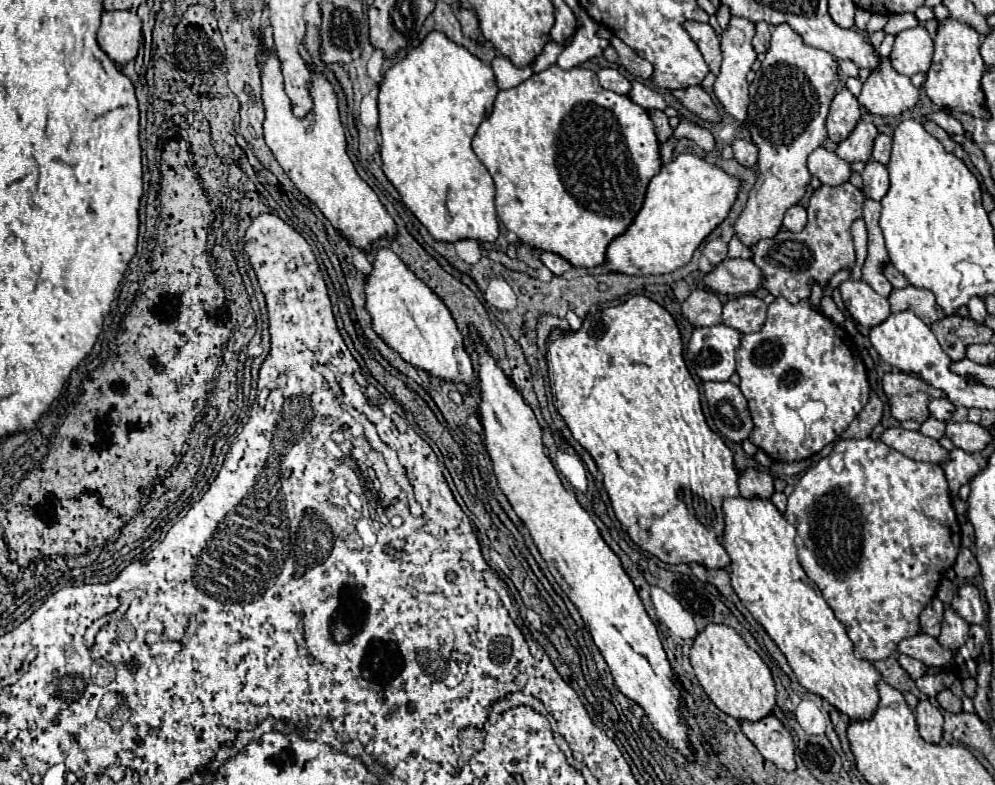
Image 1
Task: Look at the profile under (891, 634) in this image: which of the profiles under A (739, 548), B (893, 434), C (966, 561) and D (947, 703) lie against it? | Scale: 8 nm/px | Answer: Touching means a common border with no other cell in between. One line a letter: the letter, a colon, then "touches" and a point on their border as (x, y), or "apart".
A: touches (822, 593)
B: touches (906, 455)
C: touches (955, 558)
D: apart

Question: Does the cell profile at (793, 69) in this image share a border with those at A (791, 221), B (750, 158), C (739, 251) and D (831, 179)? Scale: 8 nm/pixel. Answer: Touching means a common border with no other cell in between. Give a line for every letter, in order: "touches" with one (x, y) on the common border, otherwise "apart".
A: touches (785, 213)
B: touches (757, 151)
C: touches (740, 241)
D: touches (807, 158)

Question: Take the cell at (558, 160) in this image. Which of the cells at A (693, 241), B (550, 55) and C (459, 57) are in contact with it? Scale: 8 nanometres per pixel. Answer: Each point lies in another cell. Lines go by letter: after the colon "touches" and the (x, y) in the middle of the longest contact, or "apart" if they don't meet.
A: touches (635, 216)
B: touches (544, 69)
C: touches (483, 163)

